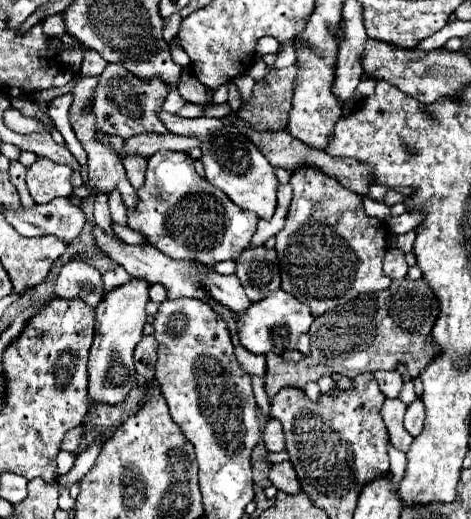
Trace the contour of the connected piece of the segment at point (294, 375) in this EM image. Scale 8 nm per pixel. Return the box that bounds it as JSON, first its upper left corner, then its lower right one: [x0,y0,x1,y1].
[264,280,436,398]

